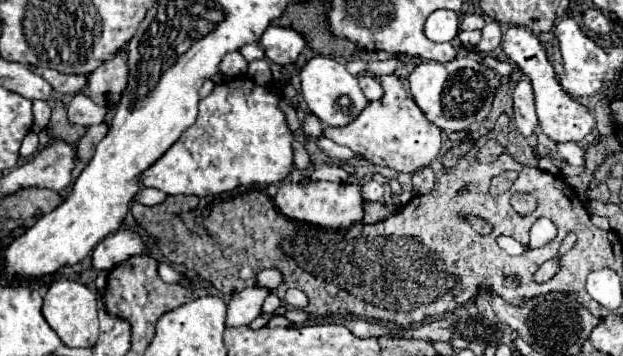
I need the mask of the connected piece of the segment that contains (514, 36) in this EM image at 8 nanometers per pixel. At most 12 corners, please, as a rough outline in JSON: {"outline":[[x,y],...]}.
{"outline":[[511,26],[501,46],[533,84],[541,130],[581,142],[595,114],[561,88],[539,38]]}

